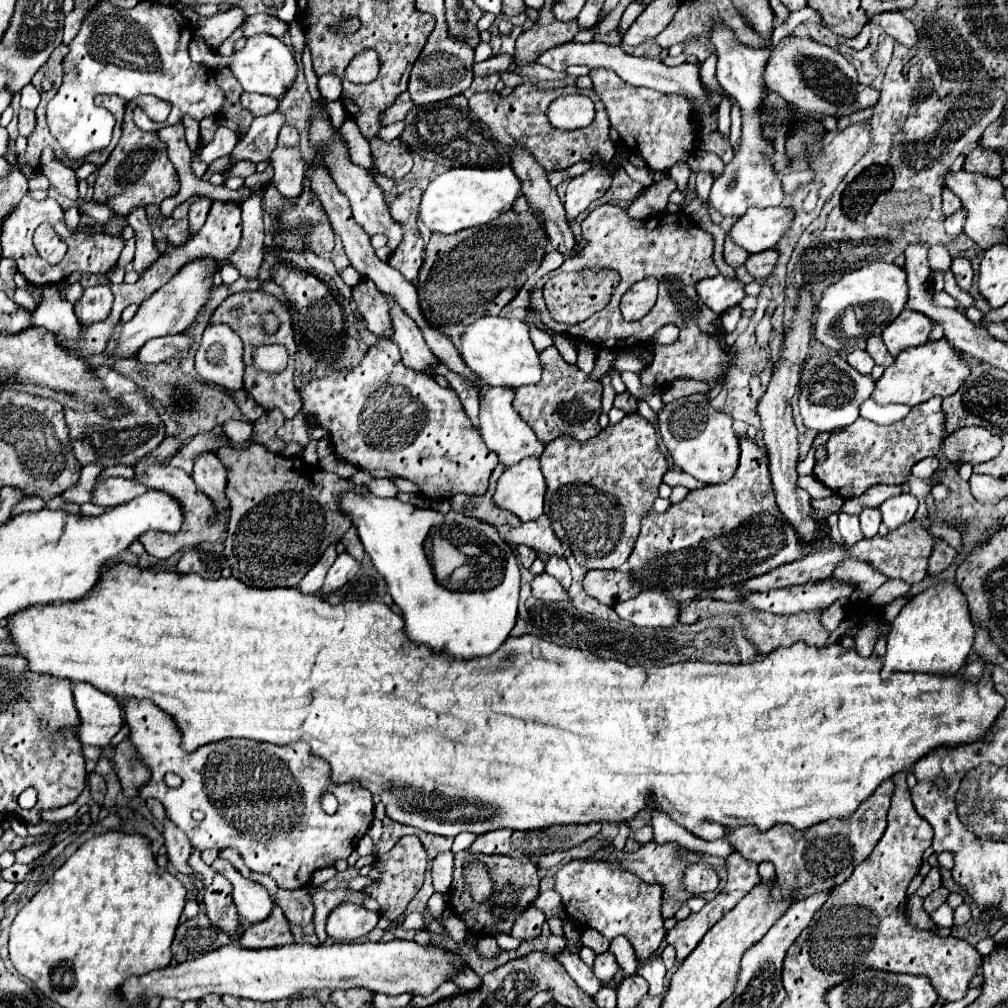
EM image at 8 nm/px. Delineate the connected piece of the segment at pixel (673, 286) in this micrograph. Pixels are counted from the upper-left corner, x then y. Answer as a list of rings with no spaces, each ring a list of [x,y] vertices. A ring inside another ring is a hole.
[[[603,204],[599,208],[595,208],[587,218],[585,222],[581,224],[581,230],[583,230],[583,238],[587,240],[587,246],[583,248],[583,254],[579,254],[579,258],[567,258],[555,272],[543,276],[529,292],[529,298],[531,298],[531,308],[537,310],[541,314],[541,322],[547,324],[549,328],[553,328],[555,332],[559,334],[567,334],[571,338],[583,338],[583,340],[589,340],[597,346],[633,346],[633,344],[651,344],[651,336],[665,324],[677,324],[681,328],[681,336],[677,342],[669,344],[669,346],[655,346],[655,358],[653,362],[649,364],[649,368],[645,368],[643,372],[639,372],[641,376],[641,382],[647,384],[647,386],[663,386],[663,382],[673,382],[681,376],[689,376],[693,380],[699,380],[699,382],[717,382],[725,376],[727,372],[727,366],[731,362],[731,352],[727,352],[723,348],[723,342],[721,338],[715,338],[715,334],[711,334],[711,330],[715,330],[713,322],[719,318],[719,314],[707,310],[707,306],[703,306],[703,302],[699,302],[699,296],[695,294],[695,282],[703,280],[703,278],[711,278],[711,276],[717,276],[719,270],[713,262],[713,236],[705,230],[701,230],[689,216],[685,216],[685,212],[661,212],[661,214],[655,214],[647,220],[633,220],[629,218],[629,214],[621,208],[621,206],[615,206],[615,204]],[[583,270],[615,270],[619,272],[621,276],[621,282],[619,286],[615,288],[609,304],[593,314],[587,322],[583,324],[575,324],[575,326],[569,326],[569,324],[559,324],[555,322],[549,312],[547,312],[547,306],[543,302],[543,286],[547,282],[547,278],[553,277],[553,274],[559,274],[559,272],[583,272]],[[647,276],[655,276],[659,280],[659,296],[657,296],[657,302],[655,302],[655,308],[641,320],[637,322],[625,322],[621,312],[619,312],[619,300],[621,296],[637,282],[637,280],[643,280]]]

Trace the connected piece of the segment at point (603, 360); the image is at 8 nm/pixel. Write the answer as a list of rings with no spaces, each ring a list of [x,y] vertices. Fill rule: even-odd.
[[[602,349],[596,357],[594,370],[589,374],[591,378],[600,379],[602,375],[608,373],[617,356],[618,354],[614,351]]]

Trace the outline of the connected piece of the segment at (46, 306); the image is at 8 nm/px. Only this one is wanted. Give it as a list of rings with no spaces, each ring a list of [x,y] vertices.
[[[49,286],[43,288],[43,302],[41,306],[31,314],[33,326],[45,326],[49,332],[75,340],[81,334],[81,324],[71,314],[73,306],[67,300],[61,300],[57,296],[57,288]]]

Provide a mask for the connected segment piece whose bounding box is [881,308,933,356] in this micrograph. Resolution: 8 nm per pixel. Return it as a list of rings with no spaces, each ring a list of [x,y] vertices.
[[[905,308],[903,314],[899,314],[899,318],[895,318],[895,322],[891,322],[891,326],[887,326],[887,330],[883,330],[881,338],[883,338],[883,344],[887,346],[887,350],[893,356],[897,356],[911,346],[925,344],[931,328],[933,328],[933,322],[927,322],[927,318],[923,318],[923,314],[915,314],[913,310]]]

